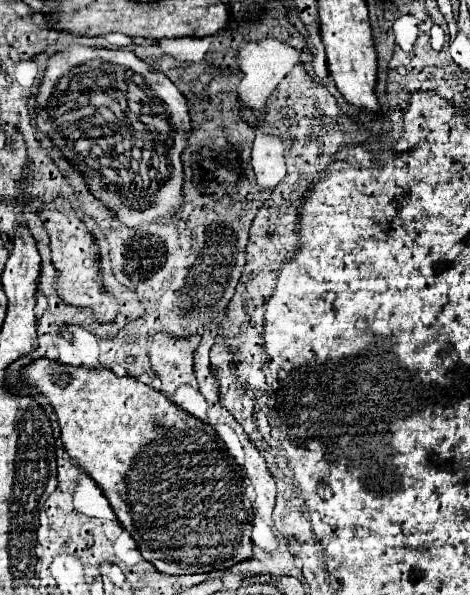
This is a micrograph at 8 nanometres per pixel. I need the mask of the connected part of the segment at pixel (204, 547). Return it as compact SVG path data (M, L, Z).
M40 358L40 360L36 360L24 368L24 380L30 386L38 388L52 402L52 406L58 414L58 422L60 422L60 430L62 430L62 442L64 442L66 452L80 464L80 468L84 472L88 472L100 484L100 488L106 494L106 498L110 500L110 506L114 508L114 514L120 520L122 528L136 540L142 558L146 562L150 562L158 572L164 572L164 574L198 574L198 572L212 572L212 570L228 570L234 564L252 558L250 534L252 534L252 522L254 522L254 508L252 508L252 502L246 498L246 484L244 484L242 468L236 462L236 458L228 452L226 444L220 440L220 436L214 432L214 428L210 424L204 424L202 420L190 416L188 412L184 412L182 408L172 404L162 392L156 392L154 388L142 384L138 378L132 378L132 376L118 378L114 372L110 372L106 368L98 368L98 370L88 370L82 366L78 366L78 368L70 366L68 368L60 362Z

